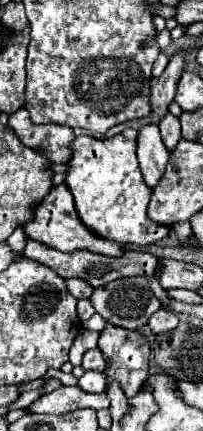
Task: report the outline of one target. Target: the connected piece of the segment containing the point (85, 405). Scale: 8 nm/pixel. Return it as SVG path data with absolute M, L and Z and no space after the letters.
M78 385L66 387L42 395L36 403L32 403L28 409L32 413L52 413L52 415L64 415L72 413L76 409L108 409L110 403L104 393L86 393Z

